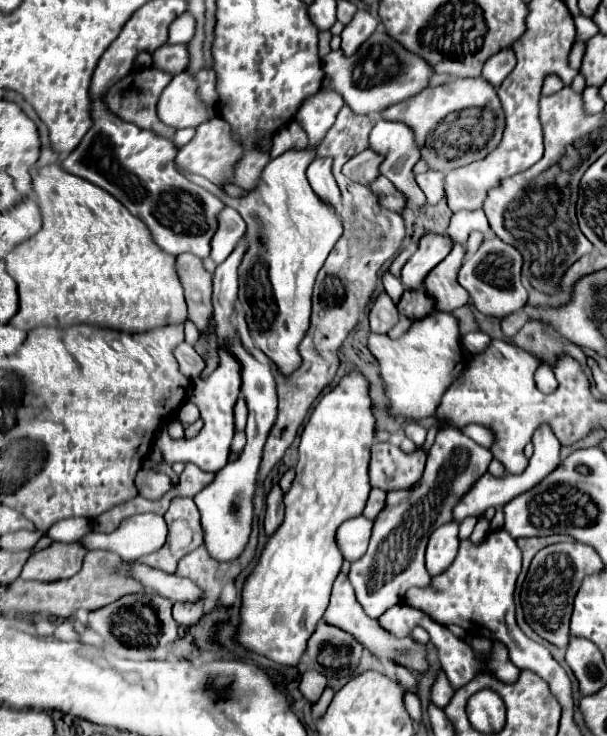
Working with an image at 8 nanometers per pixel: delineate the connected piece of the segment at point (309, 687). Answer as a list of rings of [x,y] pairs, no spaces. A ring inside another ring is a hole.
[[[310,669],[310,671],[306,671],[306,673],[302,675],[302,681],[300,681],[300,693],[302,693],[308,701],[316,703],[316,699],[318,699],[320,693],[324,691],[326,683],[328,683],[328,681],[326,681],[326,677],[324,677],[320,671]]]

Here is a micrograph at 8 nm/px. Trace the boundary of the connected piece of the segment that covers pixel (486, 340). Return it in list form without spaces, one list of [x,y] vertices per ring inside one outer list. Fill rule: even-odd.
[[[482,331],[468,333],[468,335],[462,337],[462,345],[464,345],[466,351],[472,353],[472,355],[474,355],[474,353],[482,353],[482,351],[490,345],[490,341],[492,341],[492,337],[486,335],[486,333],[482,333]]]

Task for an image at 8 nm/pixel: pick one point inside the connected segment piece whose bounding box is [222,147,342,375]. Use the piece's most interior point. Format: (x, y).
(291, 231)

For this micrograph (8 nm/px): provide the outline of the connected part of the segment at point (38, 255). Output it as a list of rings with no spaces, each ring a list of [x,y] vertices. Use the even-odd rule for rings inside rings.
[[[58,163],[40,167],[34,175],[32,189],[40,203],[44,225],[36,235],[28,237],[6,255],[8,273],[18,285],[20,309],[2,325],[14,325],[14,329],[26,331],[26,339],[34,327],[54,327],[62,333],[64,343],[64,329],[72,325],[94,325],[134,335],[186,323],[186,301],[174,269],[174,257],[152,241],[148,227],[132,217],[120,201],[86,179],[66,173]]]

